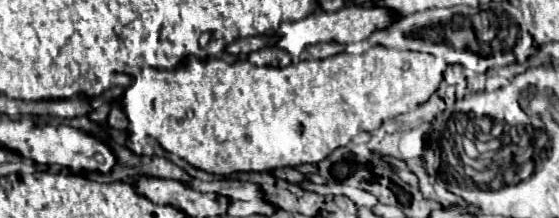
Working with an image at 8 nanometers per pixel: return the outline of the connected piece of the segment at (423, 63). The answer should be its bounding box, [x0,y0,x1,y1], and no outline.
[120,46,442,176]

